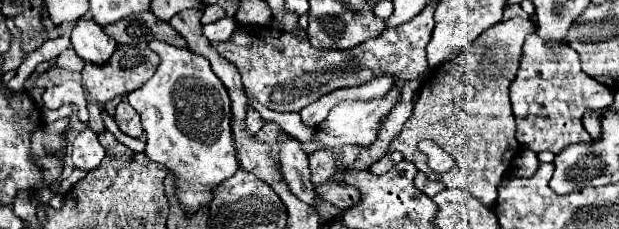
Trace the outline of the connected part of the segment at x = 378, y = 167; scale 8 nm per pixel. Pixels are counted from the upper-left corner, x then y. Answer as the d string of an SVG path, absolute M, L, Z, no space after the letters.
M387 153L381 161L373 163L369 171L371 171L371 173L375 173L375 175L383 175L383 173L387 173L389 169L393 169L393 165L397 165L401 159L403 159L403 155L401 155L401 153Z

